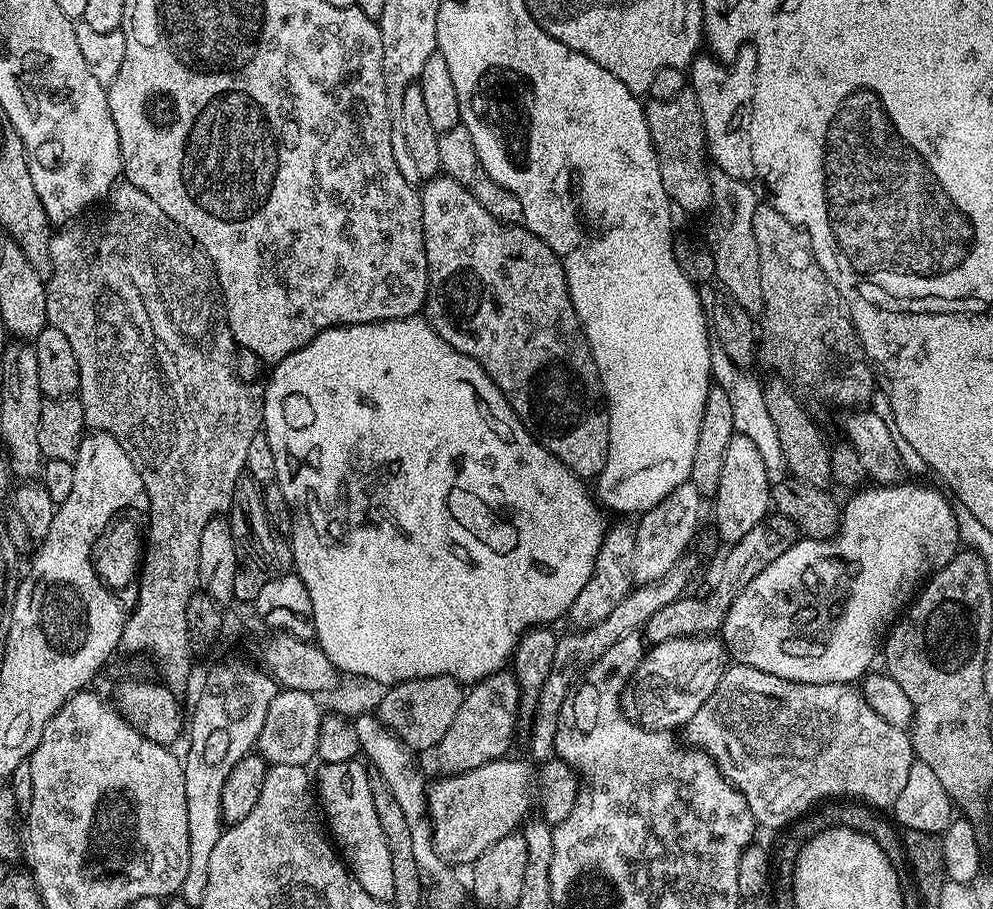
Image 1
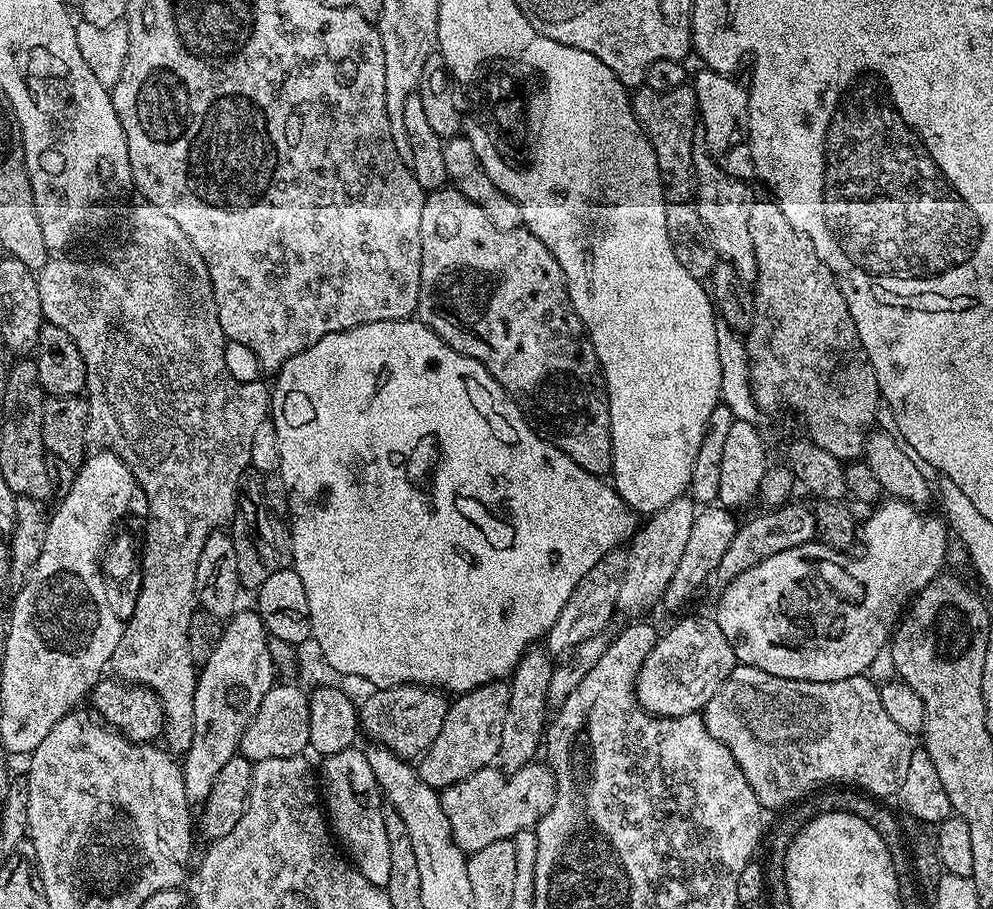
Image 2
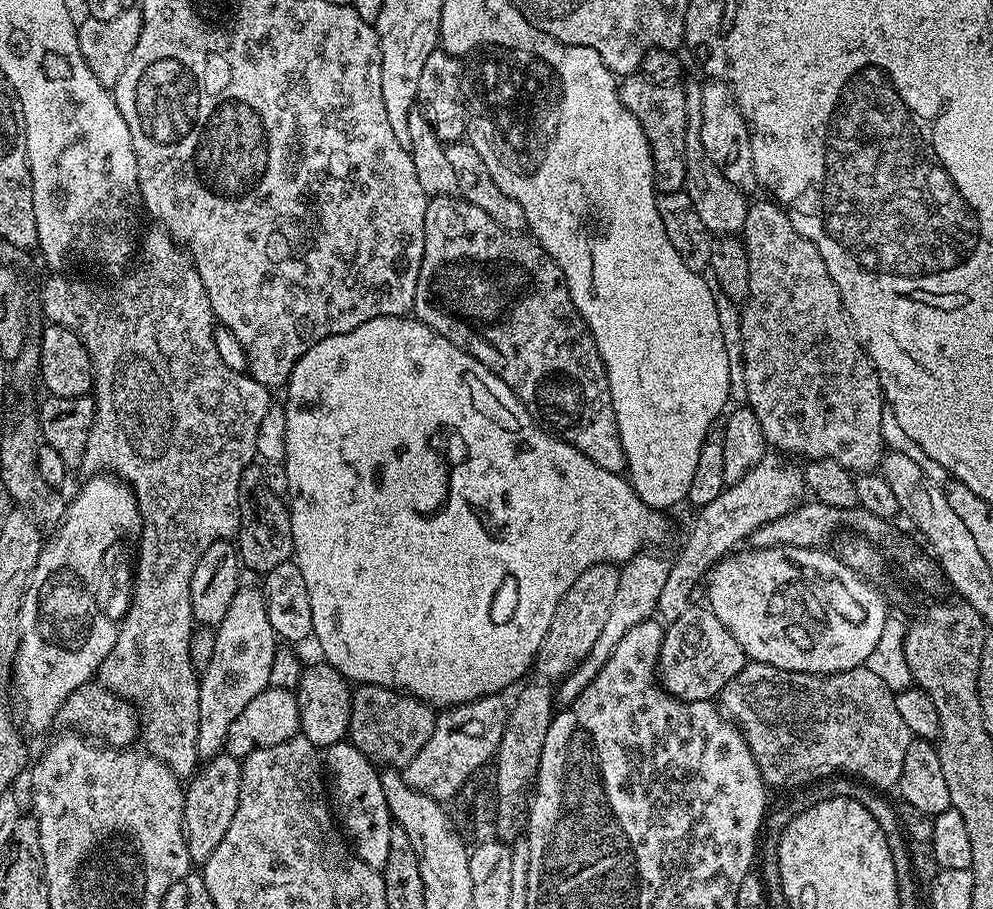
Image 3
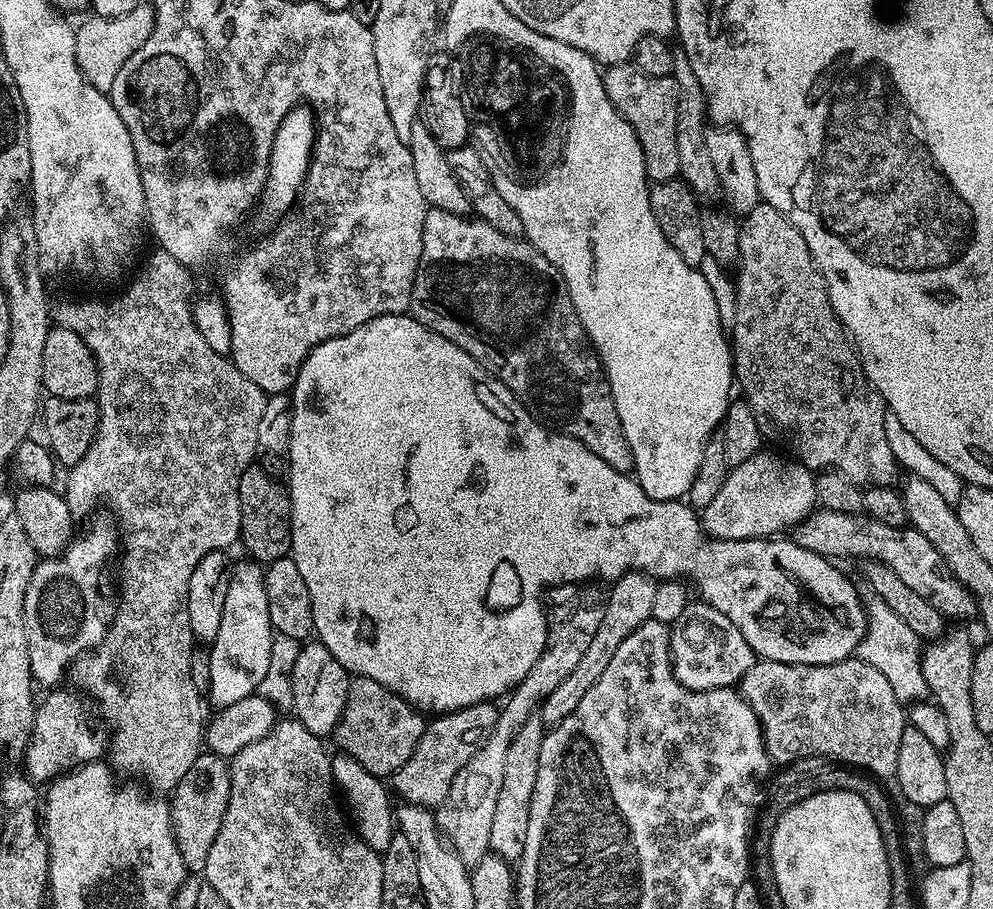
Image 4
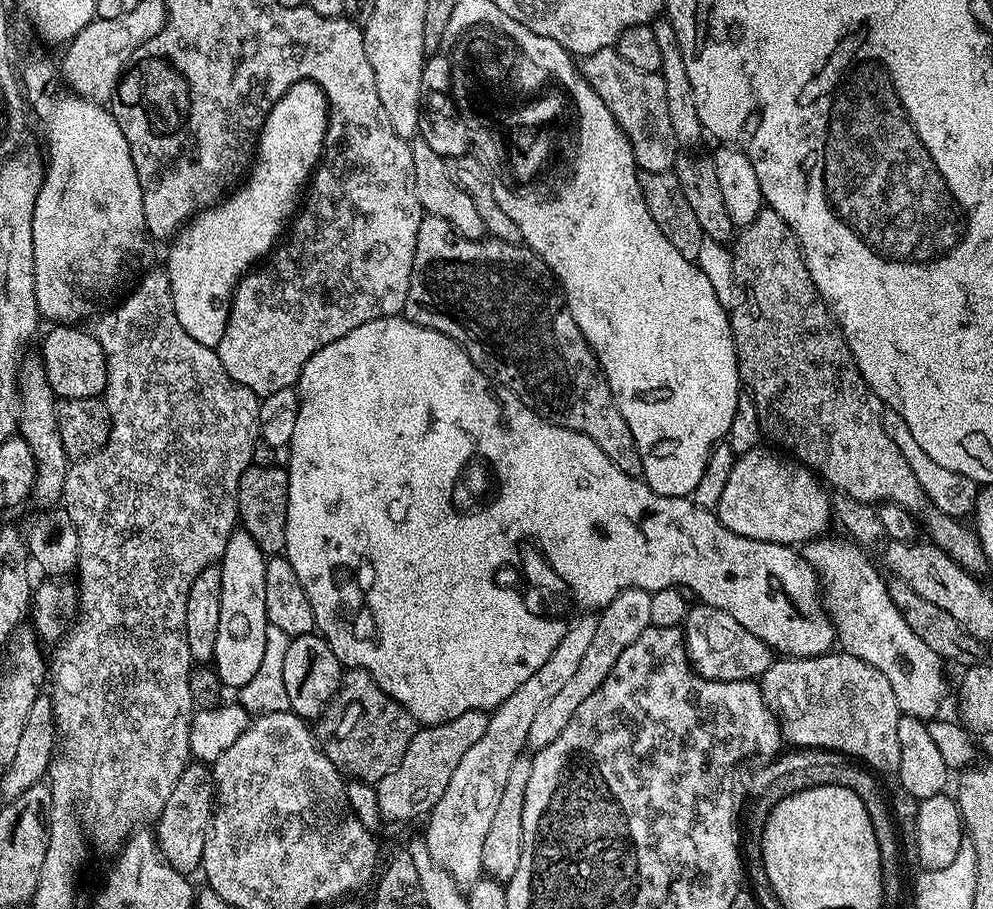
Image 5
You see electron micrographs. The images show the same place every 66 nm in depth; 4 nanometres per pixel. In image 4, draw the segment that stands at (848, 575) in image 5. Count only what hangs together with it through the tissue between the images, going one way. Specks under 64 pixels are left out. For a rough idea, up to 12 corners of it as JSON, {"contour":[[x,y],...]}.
{"contour":[[877,598],[857,657],[900,703],[925,699],[922,641]]}

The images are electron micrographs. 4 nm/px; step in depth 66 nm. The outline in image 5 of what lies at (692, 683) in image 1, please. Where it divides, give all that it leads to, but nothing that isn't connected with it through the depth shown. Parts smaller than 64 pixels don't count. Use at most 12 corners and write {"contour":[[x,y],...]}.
{"contour":[[697,603],[682,625],[704,680],[756,680],[774,653],[726,610]]}

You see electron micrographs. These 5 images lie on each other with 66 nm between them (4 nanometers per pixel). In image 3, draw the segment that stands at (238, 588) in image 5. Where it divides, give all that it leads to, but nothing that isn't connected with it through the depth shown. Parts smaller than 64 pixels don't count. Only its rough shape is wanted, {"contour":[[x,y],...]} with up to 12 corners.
{"contour":[[241,586],[199,677],[198,754],[270,686],[278,637],[259,587]]}

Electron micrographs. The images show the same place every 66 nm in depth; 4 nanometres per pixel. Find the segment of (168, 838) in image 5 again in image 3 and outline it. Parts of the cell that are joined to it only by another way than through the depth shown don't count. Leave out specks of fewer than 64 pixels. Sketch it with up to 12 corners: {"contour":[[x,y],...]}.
{"contour":[[203,761],[184,788],[188,859],[203,866],[226,838],[241,761]]}

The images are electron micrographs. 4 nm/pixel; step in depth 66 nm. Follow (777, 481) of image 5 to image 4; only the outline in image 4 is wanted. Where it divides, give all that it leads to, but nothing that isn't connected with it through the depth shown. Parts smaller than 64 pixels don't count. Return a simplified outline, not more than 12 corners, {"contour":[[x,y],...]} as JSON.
{"contour":[[761,450],[700,514],[709,537],[772,538],[817,507],[813,471]]}

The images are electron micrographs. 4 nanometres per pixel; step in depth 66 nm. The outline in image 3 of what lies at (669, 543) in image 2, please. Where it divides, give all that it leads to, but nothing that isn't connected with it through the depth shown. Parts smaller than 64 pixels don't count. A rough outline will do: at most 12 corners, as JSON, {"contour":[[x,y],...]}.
{"contour":[[642,551],[620,568],[590,654],[554,692],[574,703],[618,642],[657,615],[669,557]]}

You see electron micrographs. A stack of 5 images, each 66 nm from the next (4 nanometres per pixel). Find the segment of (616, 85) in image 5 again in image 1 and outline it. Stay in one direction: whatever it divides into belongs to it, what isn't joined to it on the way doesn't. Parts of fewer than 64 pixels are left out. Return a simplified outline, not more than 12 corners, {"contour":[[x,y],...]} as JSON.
{"contour":[[691,90],[644,104],[669,201],[712,202],[702,106]]}

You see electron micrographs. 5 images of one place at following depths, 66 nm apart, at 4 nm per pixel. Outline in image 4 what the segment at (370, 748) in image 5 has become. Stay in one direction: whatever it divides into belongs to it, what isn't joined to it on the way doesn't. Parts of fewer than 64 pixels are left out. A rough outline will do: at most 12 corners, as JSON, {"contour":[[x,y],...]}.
{"contour":[[357,676],[336,727],[343,755],[381,778],[406,766],[425,717]]}

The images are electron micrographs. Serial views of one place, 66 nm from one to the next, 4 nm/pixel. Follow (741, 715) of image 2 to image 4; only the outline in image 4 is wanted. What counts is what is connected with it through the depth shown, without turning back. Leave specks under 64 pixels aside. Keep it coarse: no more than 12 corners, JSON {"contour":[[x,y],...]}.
{"contour":[[757,659],[738,691],[773,765],[895,777],[906,708],[881,670]]}

